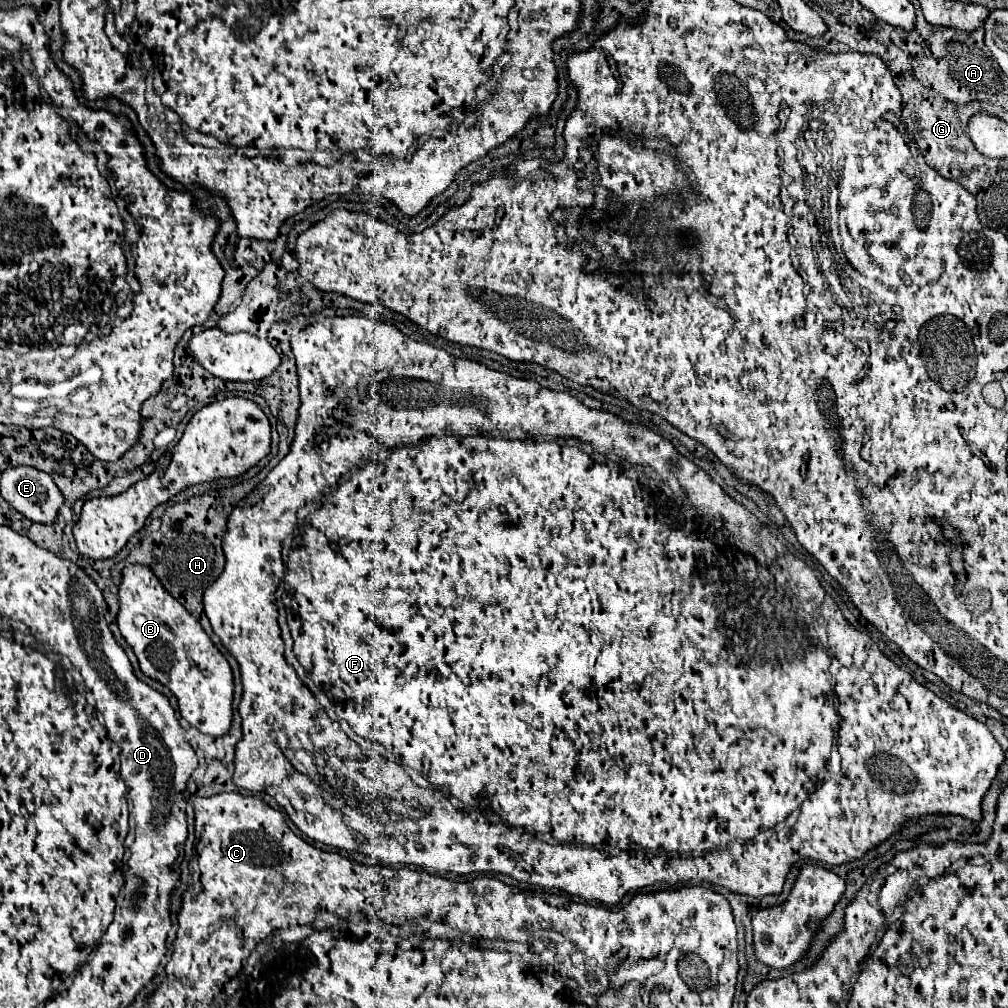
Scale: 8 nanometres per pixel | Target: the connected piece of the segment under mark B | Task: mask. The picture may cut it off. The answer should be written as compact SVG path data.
M128 564L122 570L122 578L118 584L118 604L120 604L120 610L116 614L116 624L124 640L132 646L140 662L140 670L148 678L164 684L176 696L180 714L190 726L210 736L226 734L232 724L232 694L234 694L232 670L228 660L222 656L222 652L202 630L200 622L172 594L164 590L156 574L144 564Z

